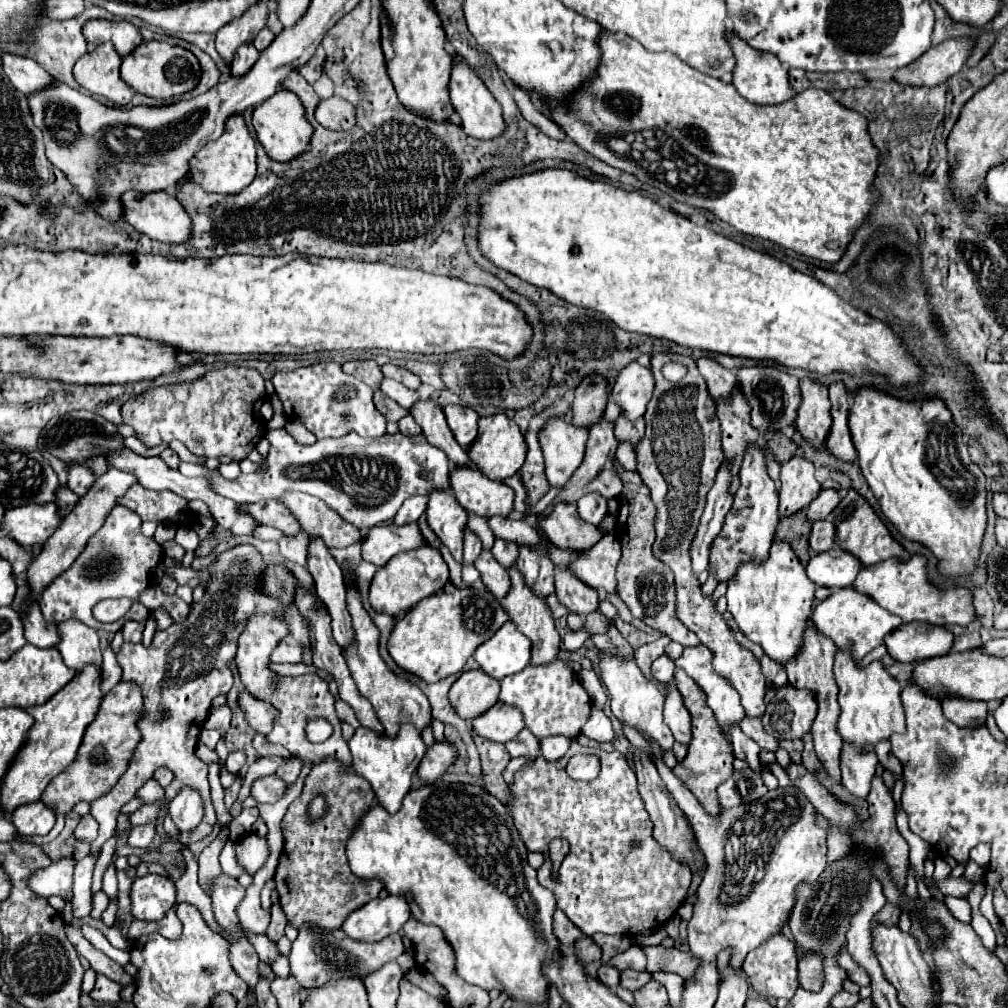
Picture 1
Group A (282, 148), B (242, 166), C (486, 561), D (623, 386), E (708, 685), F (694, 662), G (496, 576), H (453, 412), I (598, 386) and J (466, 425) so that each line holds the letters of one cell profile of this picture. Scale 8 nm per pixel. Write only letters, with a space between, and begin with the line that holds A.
A
B
C G
D
E F
H J
I

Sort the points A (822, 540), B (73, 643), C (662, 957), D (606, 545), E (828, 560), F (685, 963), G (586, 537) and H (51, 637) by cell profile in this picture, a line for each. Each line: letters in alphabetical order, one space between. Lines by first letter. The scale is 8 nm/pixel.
A
B
C F
D
E
G
H

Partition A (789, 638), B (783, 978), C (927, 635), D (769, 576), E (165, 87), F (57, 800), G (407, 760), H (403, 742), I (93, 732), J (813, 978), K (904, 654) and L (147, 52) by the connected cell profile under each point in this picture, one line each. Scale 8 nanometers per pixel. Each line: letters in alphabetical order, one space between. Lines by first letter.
A D
B
C K
E L
F I
G H
J

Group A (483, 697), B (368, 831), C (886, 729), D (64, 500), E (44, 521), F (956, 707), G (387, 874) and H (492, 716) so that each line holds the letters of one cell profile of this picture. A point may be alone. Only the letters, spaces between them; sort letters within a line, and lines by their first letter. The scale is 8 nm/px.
A
B G
C
D
E
F
H

